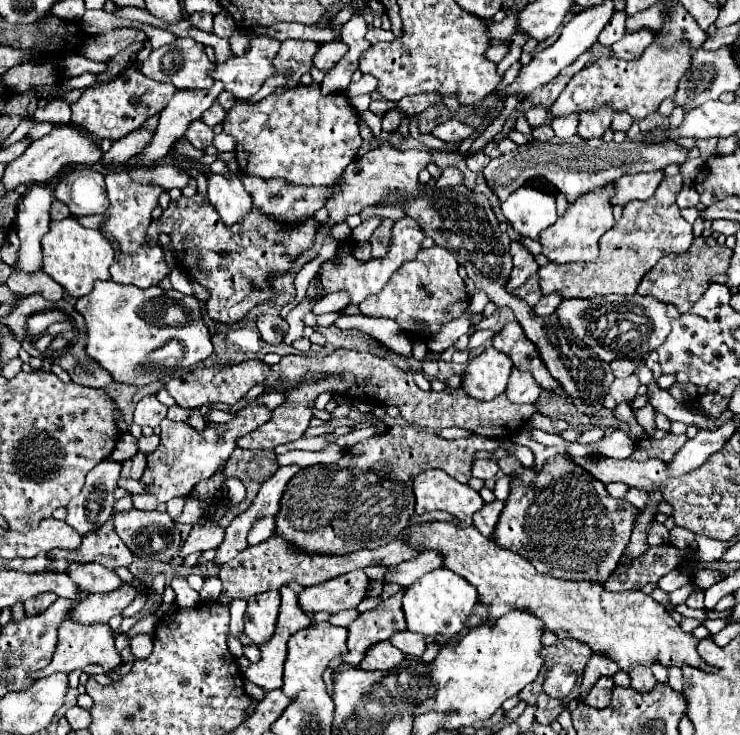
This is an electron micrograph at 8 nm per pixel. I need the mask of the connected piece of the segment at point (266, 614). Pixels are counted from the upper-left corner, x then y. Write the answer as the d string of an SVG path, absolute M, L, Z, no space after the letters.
M266 590L248 600L244 614L244 632L254 644L262 644L272 636L276 626L276 616L280 608L280 592Z

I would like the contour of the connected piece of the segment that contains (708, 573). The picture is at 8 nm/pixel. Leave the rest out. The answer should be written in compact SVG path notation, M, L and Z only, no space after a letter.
M705 568L694 574L692 582L703 589L707 589L714 583L719 582L721 576L724 576L724 574L720 571Z

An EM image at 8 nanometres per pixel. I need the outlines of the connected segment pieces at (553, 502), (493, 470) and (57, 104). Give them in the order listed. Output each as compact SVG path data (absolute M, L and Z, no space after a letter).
M560 454L540 472L520 468L512 492L494 528L492 540L506 550L524 556L538 572L562 580L586 580L602 584L616 570L634 524L634 506L614 500L604 484L592 480L584 468Z
M484 458L484 460L474 460L472 464L472 476L488 480L498 474L498 460L496 458Z
M62 98L50 100L48 106L36 108L32 118L36 122L52 122L52 124L68 124L70 120L70 104L66 104Z

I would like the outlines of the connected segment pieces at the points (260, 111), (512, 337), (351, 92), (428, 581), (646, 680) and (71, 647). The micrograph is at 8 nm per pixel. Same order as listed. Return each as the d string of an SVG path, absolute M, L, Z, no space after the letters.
M316 82L310 86L288 88L284 94L270 94L256 104L236 100L234 108L228 110L224 120L224 132L236 138L236 160L242 174L256 174L260 178L284 178L292 184L304 186L328 186L334 184L344 168L358 156L362 144L358 132L358 112L350 106L342 92L322 96Z
M508 322L500 332L494 334L492 346L504 354L508 354L514 362L516 368L532 372L534 380L544 388L544 390L554 390L560 388L552 376L548 376L540 356L536 356L536 348L532 348L532 342L524 336L522 328L518 322Z
M366 74L366 76L362 76L360 82L352 82L346 88L344 94L348 94L348 98L352 98L352 96L358 96L358 94L370 94L374 90L376 90L376 78L370 76L370 74Z
M436 568L418 578L404 590L402 598L402 610L410 632L420 632L424 636L442 634L446 638L452 638L464 630L464 624L472 614L474 604L476 588L472 588L462 576L454 576L454 572L448 572L446 568Z
M636 668L636 672L632 672L630 678L632 678L632 688L636 692L640 692L640 694L650 692L654 688L654 684L656 684L656 678L654 678L650 668Z
M64 620L64 624L60 624L58 628L58 644L56 644L56 650L52 654L52 660L46 668L42 670L36 670L30 674L30 678L44 678L44 676L50 676L54 672L74 672L78 668L84 668L88 664L98 664L102 666L106 672L110 672L112 668L116 668L120 664L120 654L116 652L114 648L114 636L110 632L110 626L108 624L94 624L94 626L80 626L72 620Z

